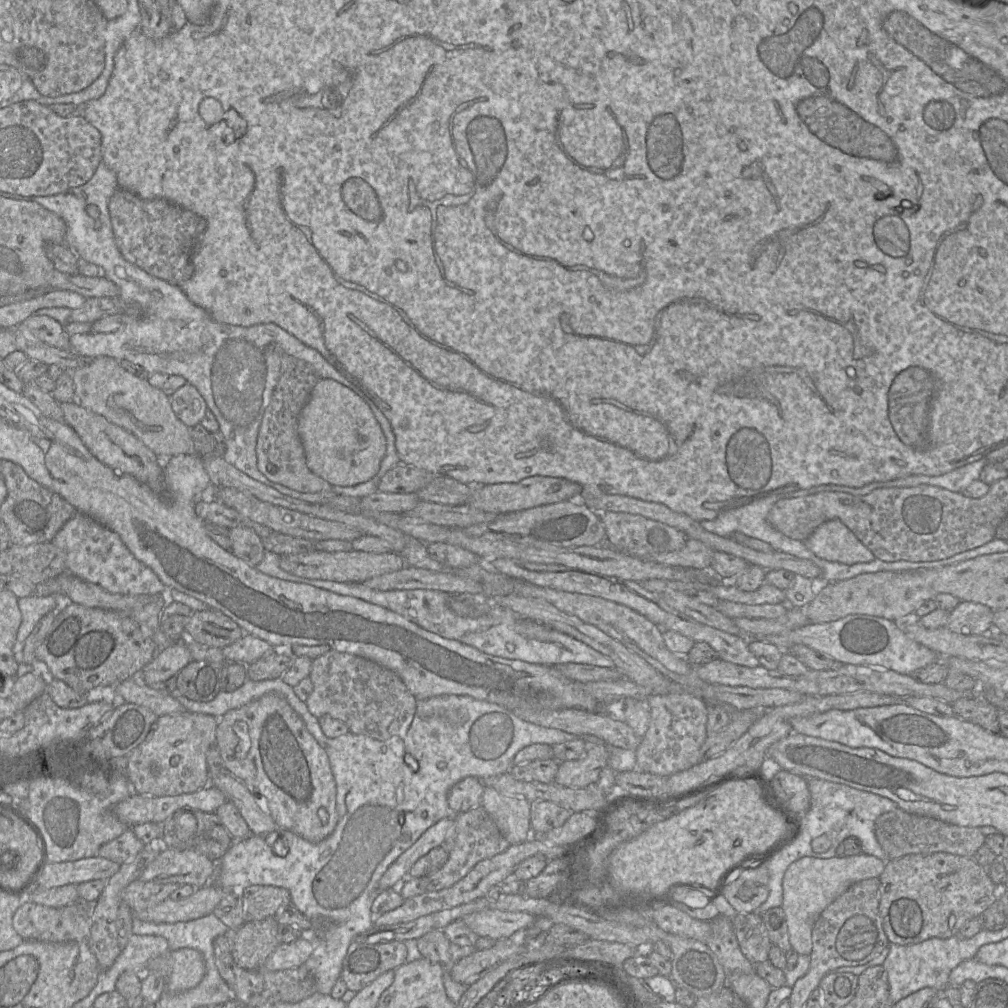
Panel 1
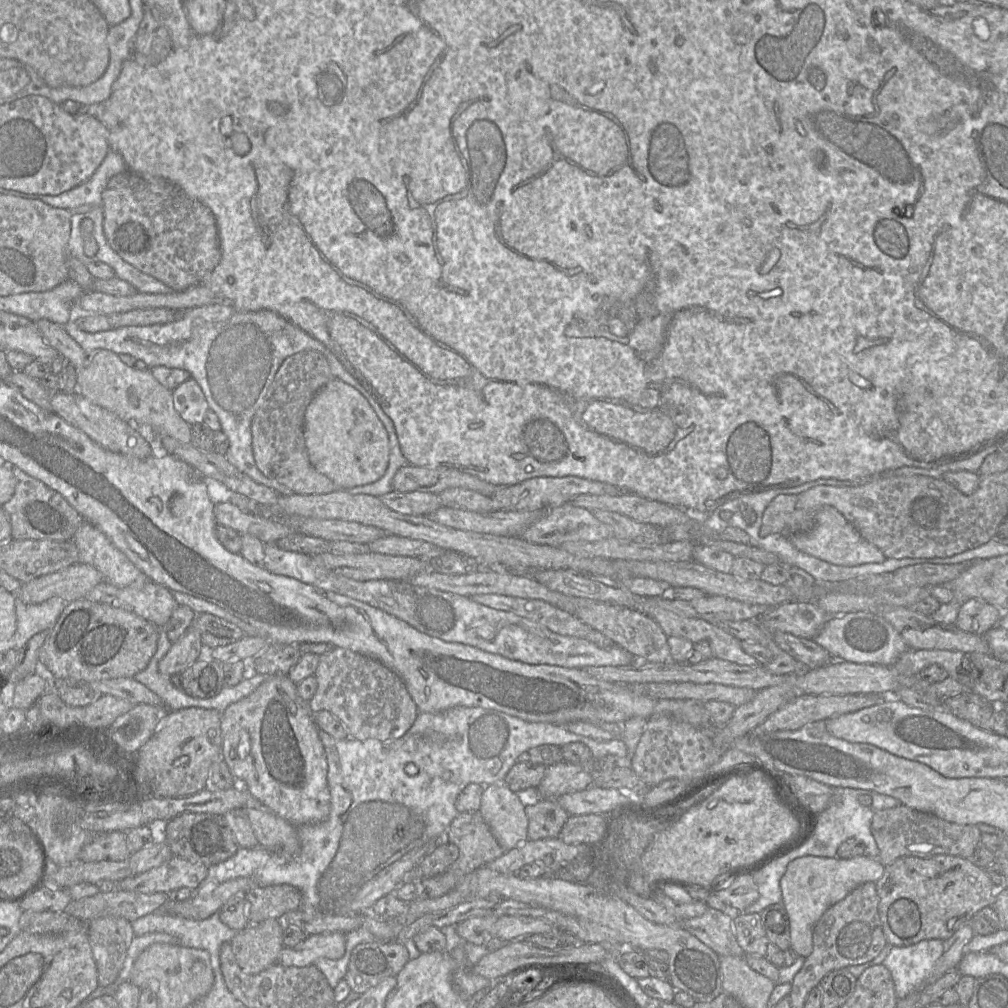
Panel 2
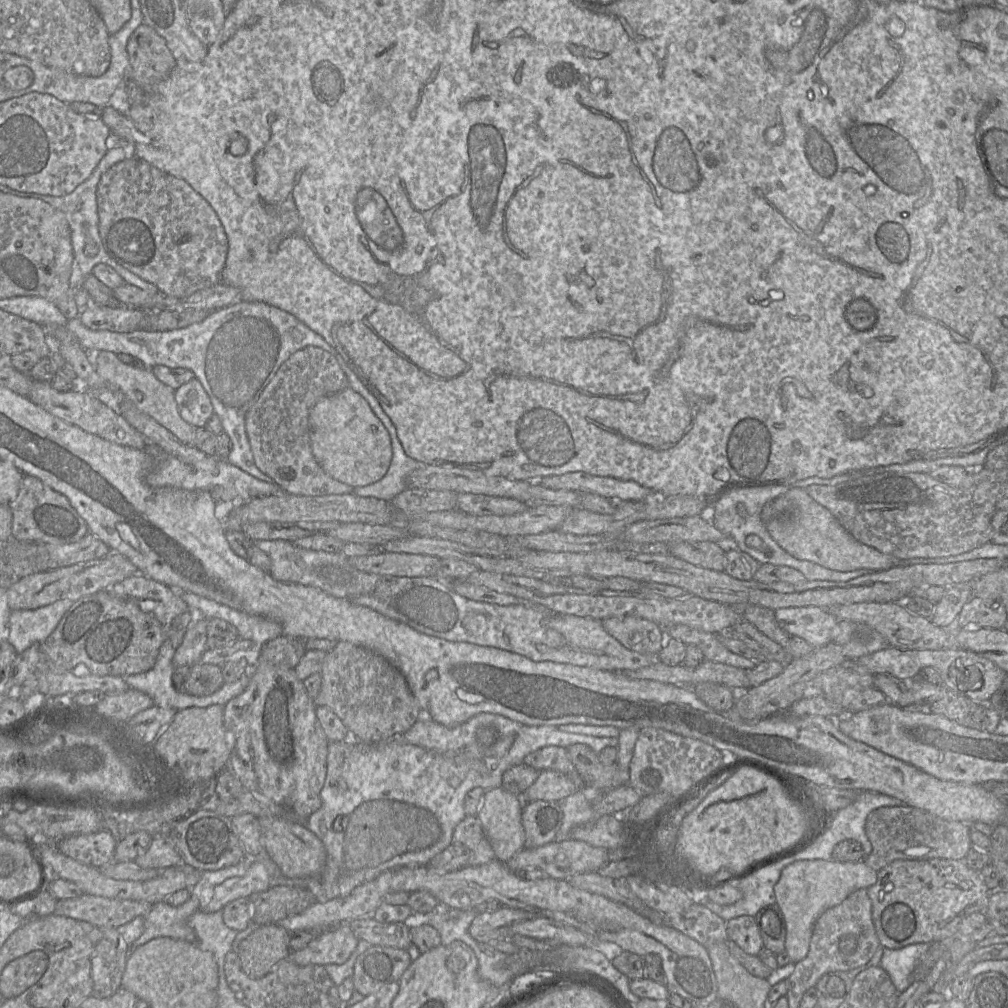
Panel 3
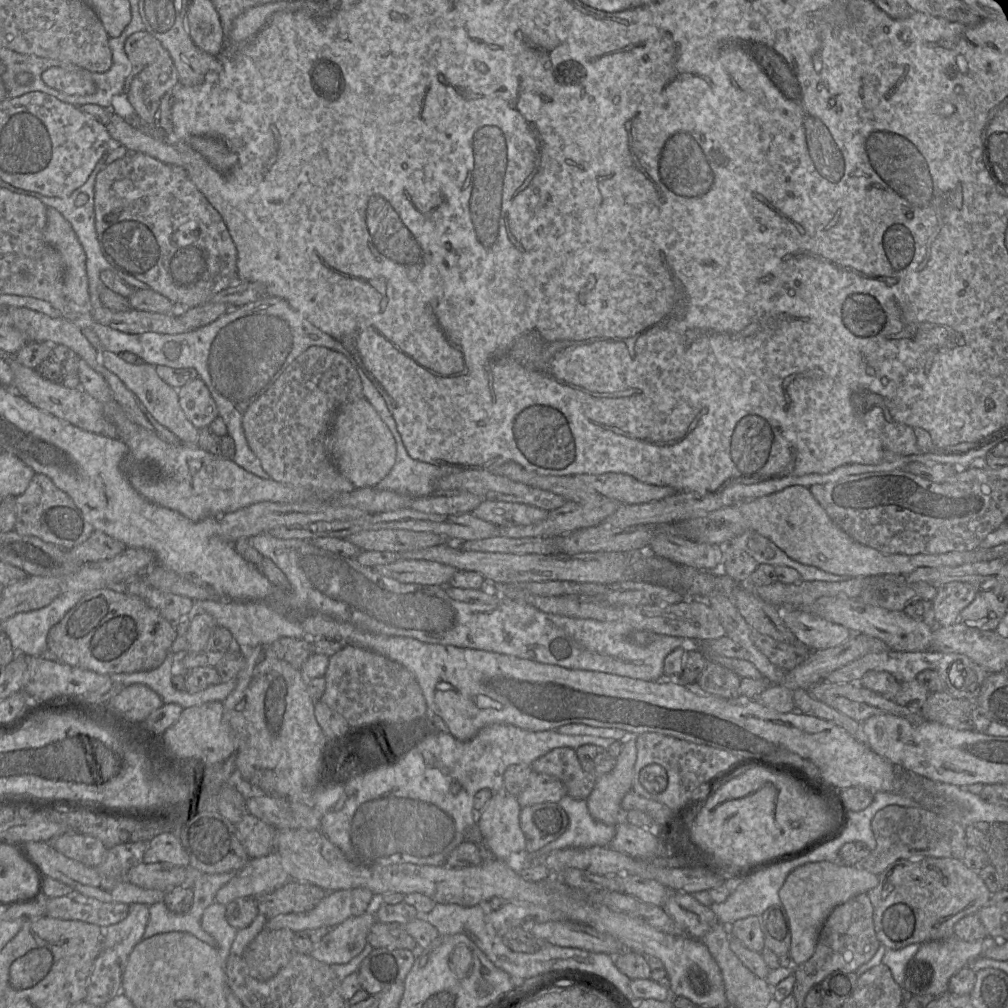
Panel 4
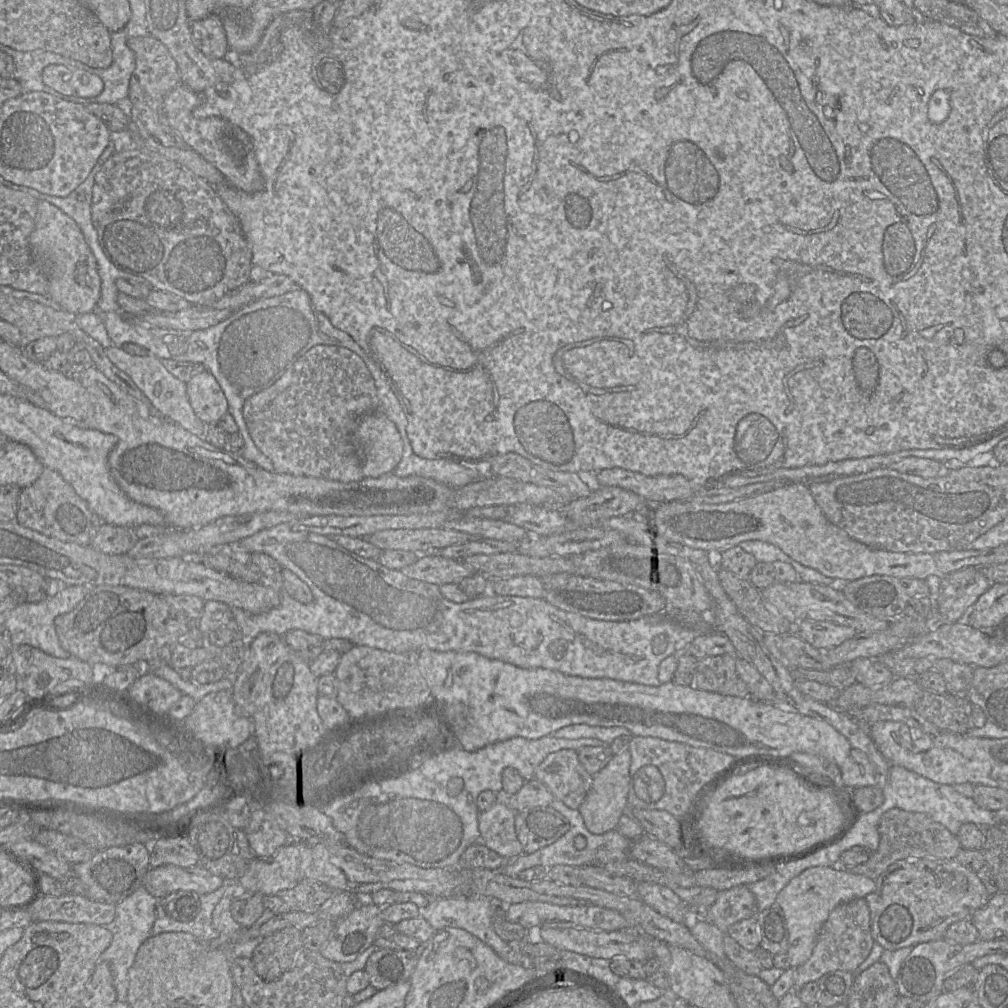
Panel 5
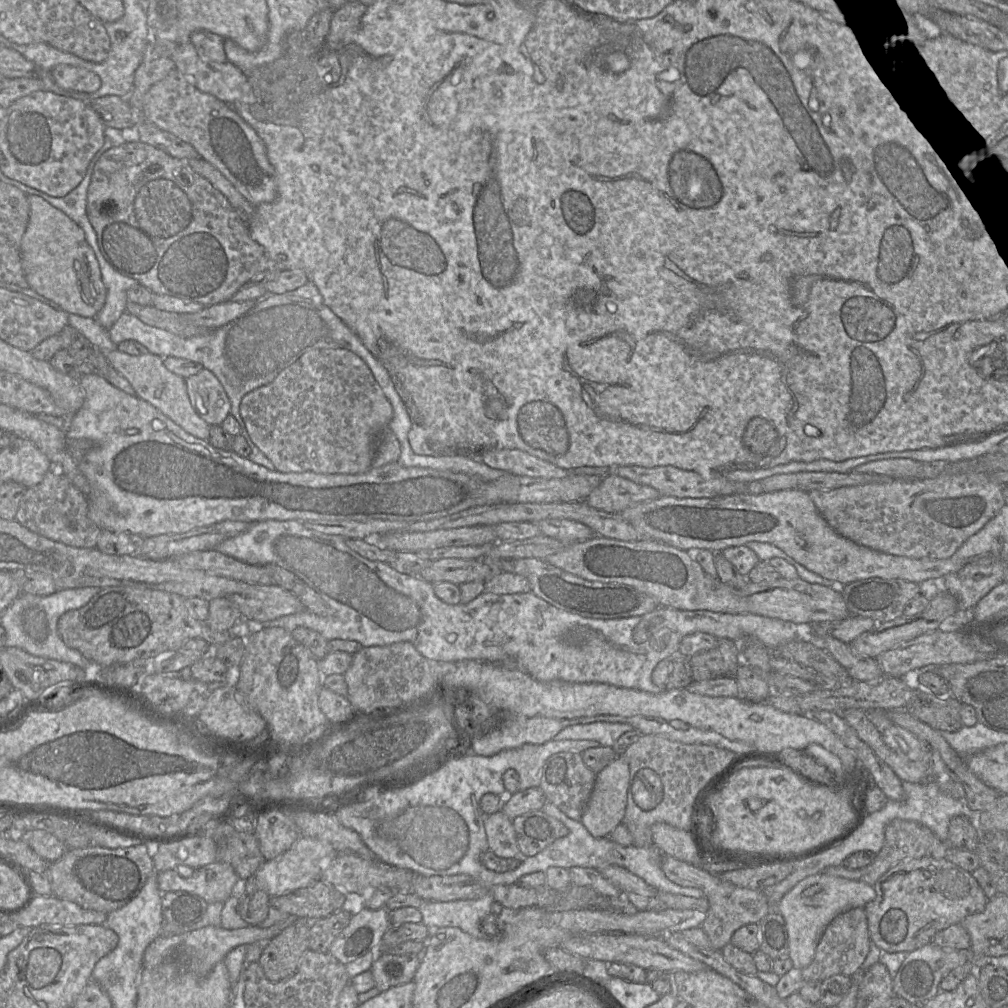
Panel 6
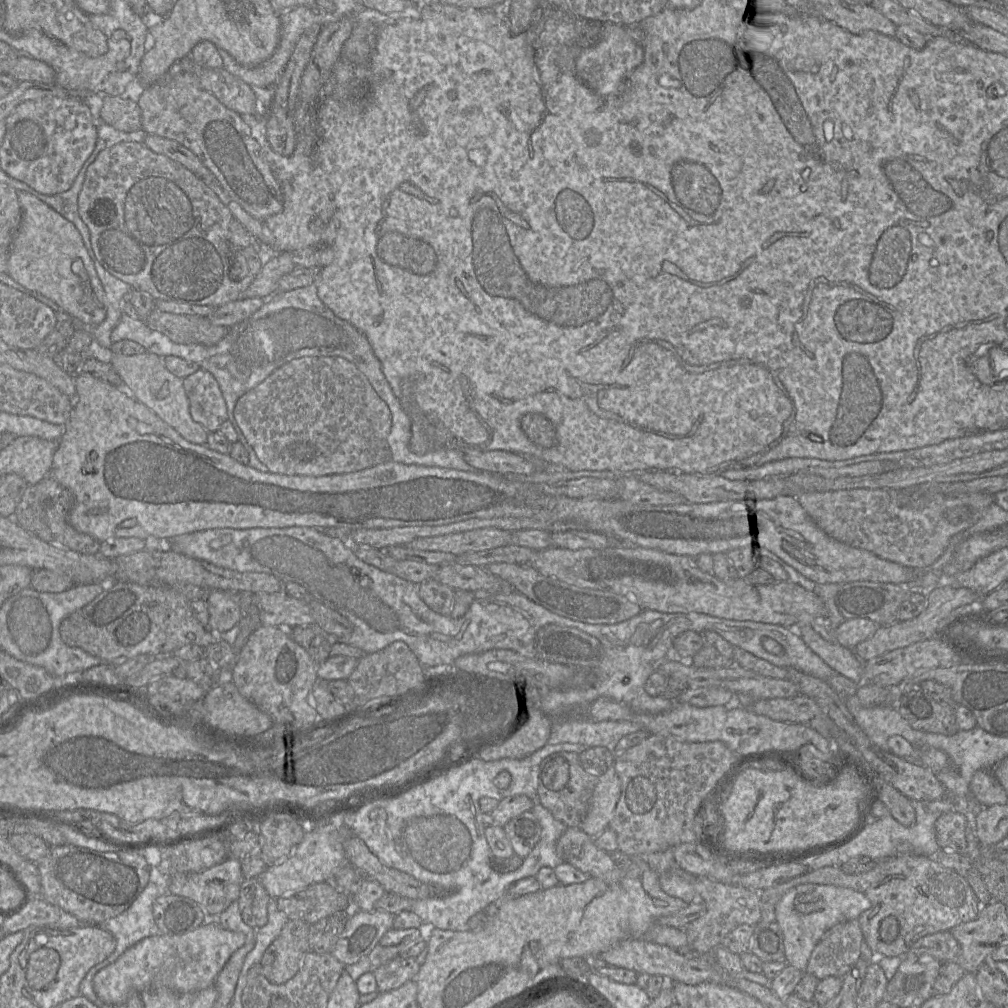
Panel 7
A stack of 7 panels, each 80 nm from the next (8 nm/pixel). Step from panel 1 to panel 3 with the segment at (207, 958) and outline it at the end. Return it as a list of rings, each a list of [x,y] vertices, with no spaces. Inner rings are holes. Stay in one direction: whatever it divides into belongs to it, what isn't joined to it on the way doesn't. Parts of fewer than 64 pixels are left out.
[[[222,910],[210,913],[197,911],[189,917],[188,925],[197,937],[197,946],[213,954],[220,972],[227,953],[233,950],[233,941],[238,932],[225,925]]]

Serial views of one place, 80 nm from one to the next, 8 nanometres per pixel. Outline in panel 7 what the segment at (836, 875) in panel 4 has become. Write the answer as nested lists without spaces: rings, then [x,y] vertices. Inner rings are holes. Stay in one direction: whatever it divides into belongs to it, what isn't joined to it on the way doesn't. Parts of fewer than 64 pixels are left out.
[[[801,884],[783,895],[775,915],[784,937],[787,965],[806,973],[810,957],[823,935],[838,923],[858,919],[871,906],[865,893],[851,888],[823,884]]]

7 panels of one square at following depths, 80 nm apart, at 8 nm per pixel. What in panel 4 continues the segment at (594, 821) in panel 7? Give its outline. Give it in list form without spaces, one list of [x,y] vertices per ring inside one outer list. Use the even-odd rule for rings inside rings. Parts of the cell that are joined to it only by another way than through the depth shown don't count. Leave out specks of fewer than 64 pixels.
[[[626,734],[621,739],[622,749],[616,758],[615,767],[595,780],[594,788],[586,798],[588,811],[593,819],[607,825],[619,824],[621,801],[632,787],[637,736]]]

